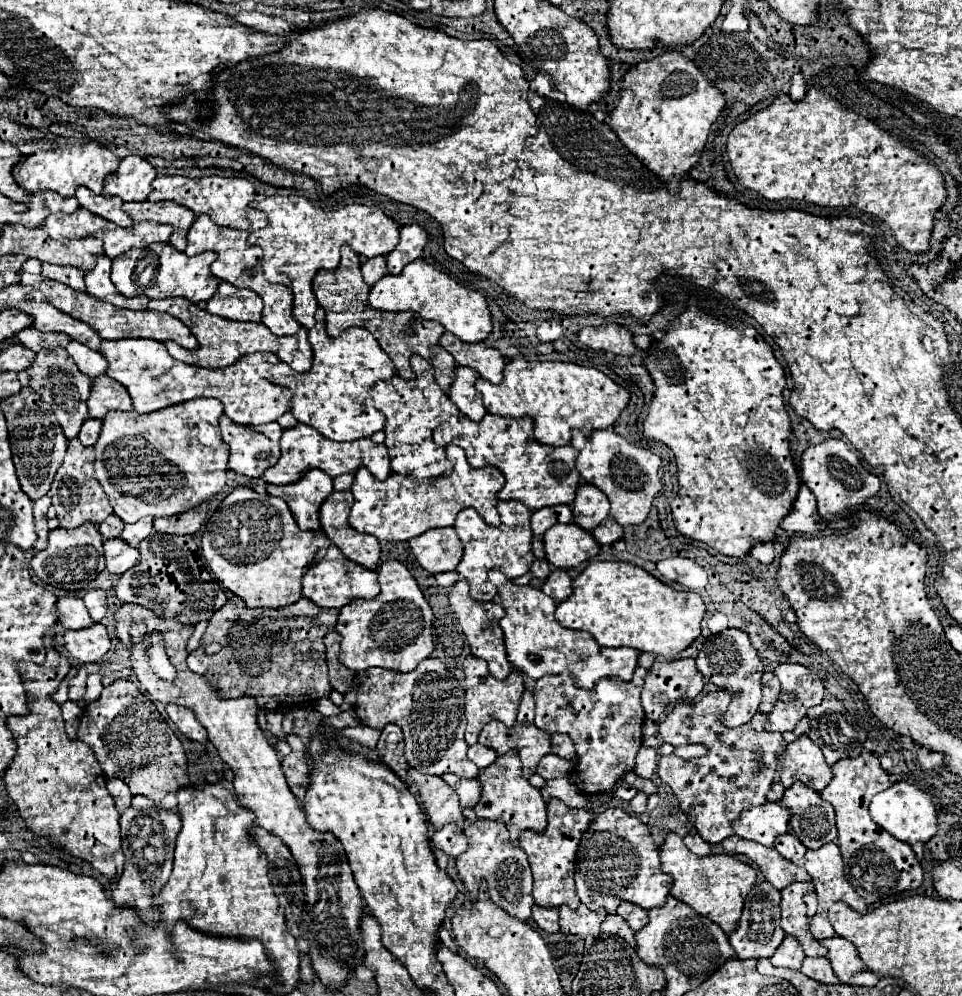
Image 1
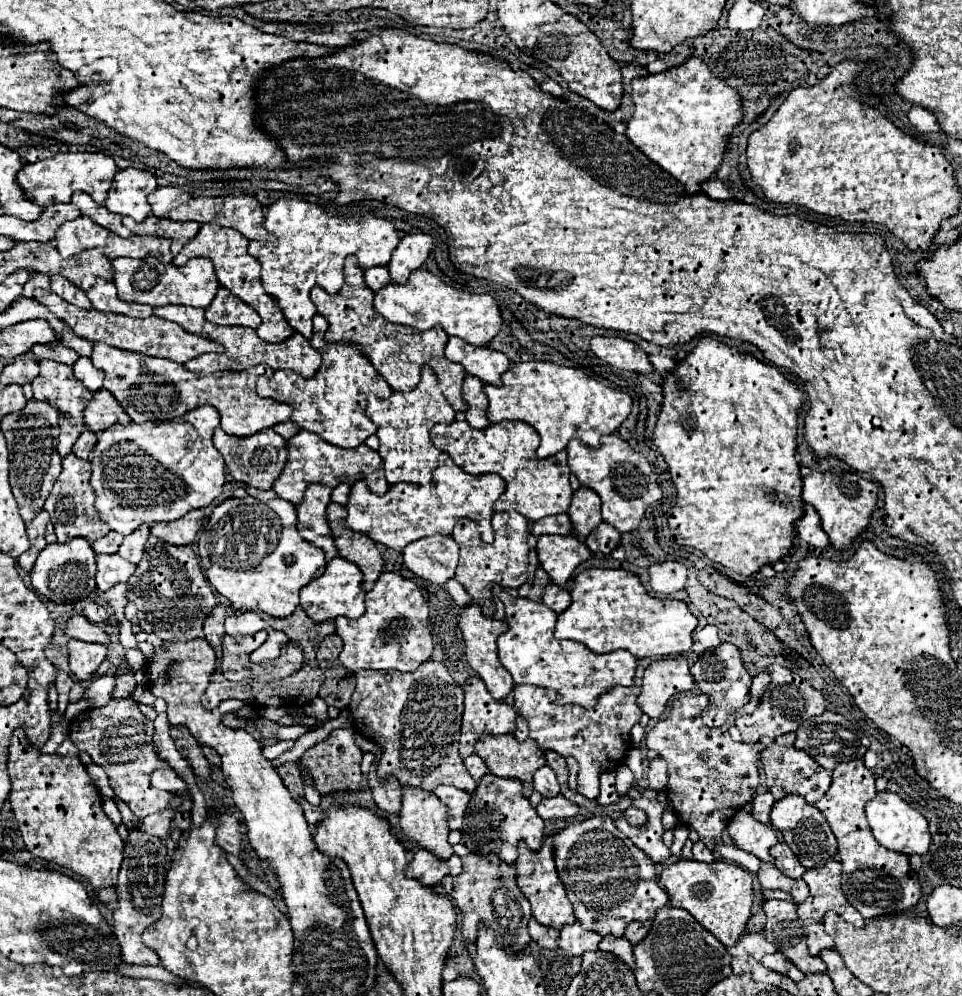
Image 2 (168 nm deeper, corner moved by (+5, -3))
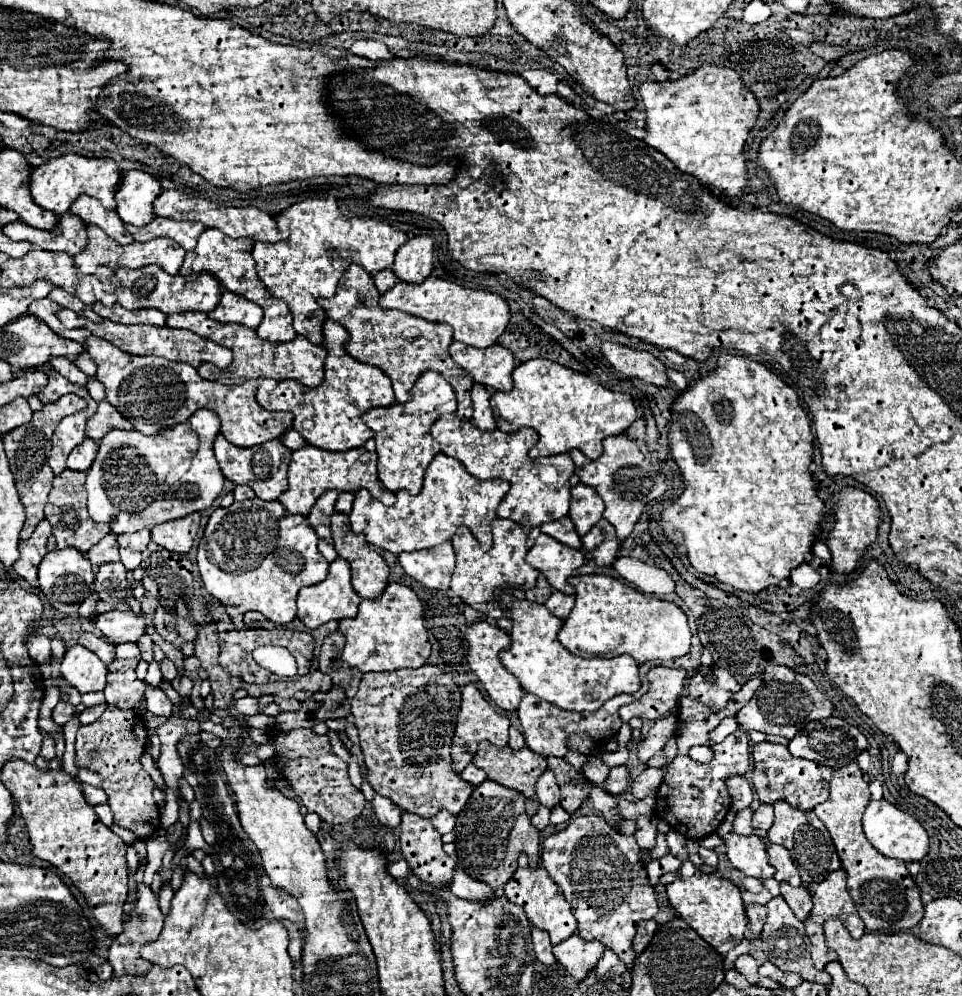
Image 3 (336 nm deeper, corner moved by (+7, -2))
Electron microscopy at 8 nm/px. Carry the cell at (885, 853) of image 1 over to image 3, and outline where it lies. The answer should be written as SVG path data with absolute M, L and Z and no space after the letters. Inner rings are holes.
M855 761L833 771L829 793L829 799L817 805L813 811L829 829L829 835L841 857L841 865L847 871L847 889L855 901L859 917L865 923L865 929L885 933L911 931L923 917L919 889L903 861L881 857L881 853L877 853L877 849L869 845L861 829L861 817L869 803L869 787Z

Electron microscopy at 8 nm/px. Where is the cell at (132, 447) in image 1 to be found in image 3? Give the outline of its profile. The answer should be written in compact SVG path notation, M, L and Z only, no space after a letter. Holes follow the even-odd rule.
M197 411L191 415L187 423L175 425L173 429L161 431L157 435L141 435L139 431L109 431L101 445L99 453L87 471L87 509L93 521L107 523L113 533L131 533L139 529L153 529L159 523L181 519L195 511L205 511L213 505L213 501L219 497L225 477L217 465L217 459L213 455L213 441L219 435L219 417L213 411Z

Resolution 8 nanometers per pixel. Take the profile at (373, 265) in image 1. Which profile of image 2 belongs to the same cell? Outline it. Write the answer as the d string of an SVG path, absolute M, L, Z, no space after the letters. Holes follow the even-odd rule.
M373 266L373 268L365 270L365 282L373 292L377 292L381 286L387 286L389 280L391 278L389 278L389 272L385 266Z

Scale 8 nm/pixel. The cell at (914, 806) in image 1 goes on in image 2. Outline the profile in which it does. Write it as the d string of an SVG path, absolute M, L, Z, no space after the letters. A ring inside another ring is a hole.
M879 792L873 800L867 802L865 814L867 814L867 822L869 822L869 828L875 836L875 840L879 844L883 844L885 848L903 852L907 856L911 856L911 854L923 856L929 850L931 834L929 834L925 816L919 810L915 810L909 802L905 802L901 796L897 796L895 792Z

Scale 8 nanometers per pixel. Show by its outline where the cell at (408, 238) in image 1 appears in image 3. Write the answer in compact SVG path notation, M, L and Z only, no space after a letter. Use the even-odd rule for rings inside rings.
M427 235L413 237L399 247L393 273L407 283L423 283L433 271L433 241Z

